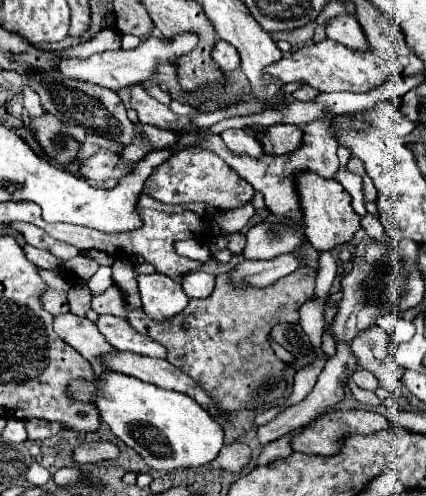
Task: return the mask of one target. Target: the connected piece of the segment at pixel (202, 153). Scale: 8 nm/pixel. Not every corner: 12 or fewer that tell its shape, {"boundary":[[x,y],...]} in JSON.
{"boundary":[[179,150],[143,192],[165,204],[217,210],[255,190],[215,152]]}

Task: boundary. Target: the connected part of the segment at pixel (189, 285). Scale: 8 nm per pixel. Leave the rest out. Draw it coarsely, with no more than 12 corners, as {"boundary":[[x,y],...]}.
{"boundary":[[191,272],[183,278],[187,298],[207,298],[215,286],[215,276]]}

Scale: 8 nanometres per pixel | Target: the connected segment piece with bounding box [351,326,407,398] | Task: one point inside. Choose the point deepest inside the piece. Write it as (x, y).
(370, 347)

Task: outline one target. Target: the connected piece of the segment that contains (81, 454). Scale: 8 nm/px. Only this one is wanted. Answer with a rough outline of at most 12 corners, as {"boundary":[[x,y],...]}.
{"boundary":[[113,442],[81,444],[77,462],[115,460],[119,446]]}

